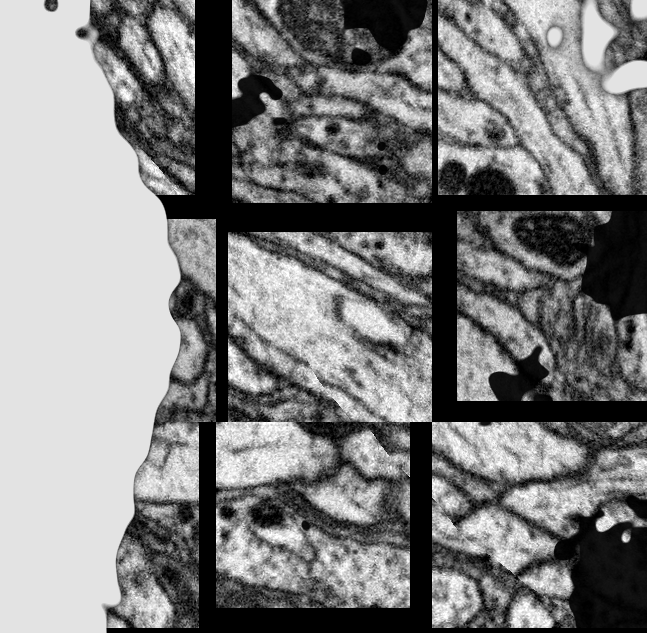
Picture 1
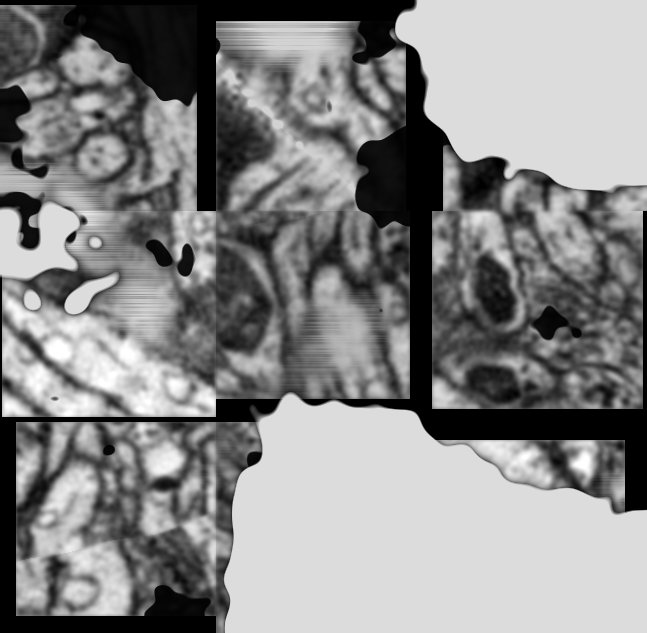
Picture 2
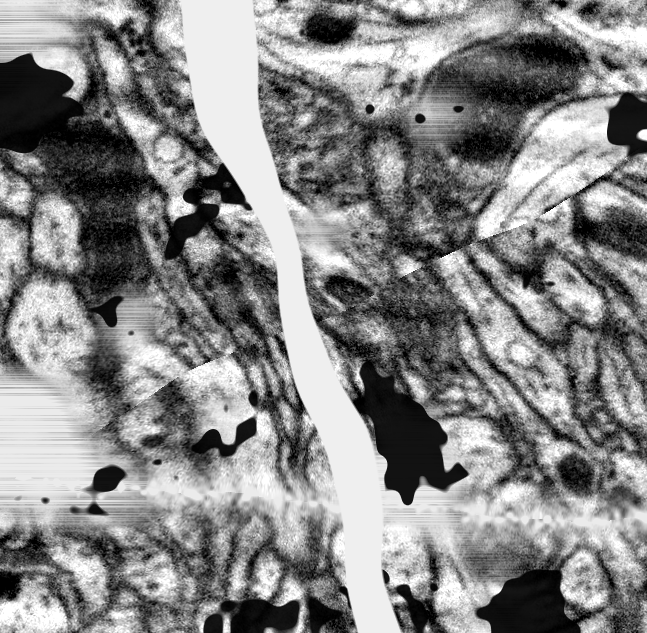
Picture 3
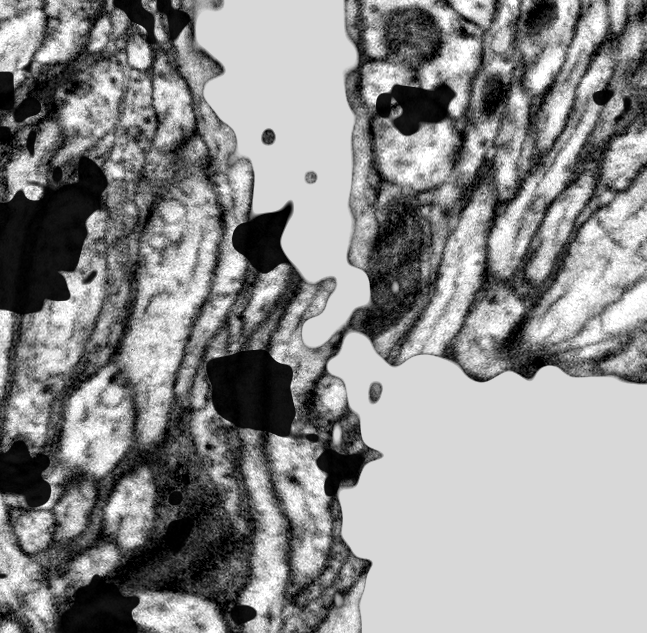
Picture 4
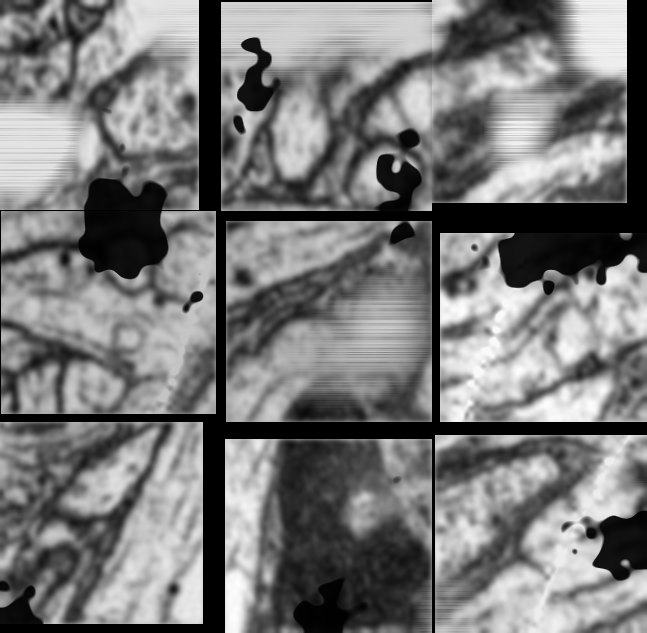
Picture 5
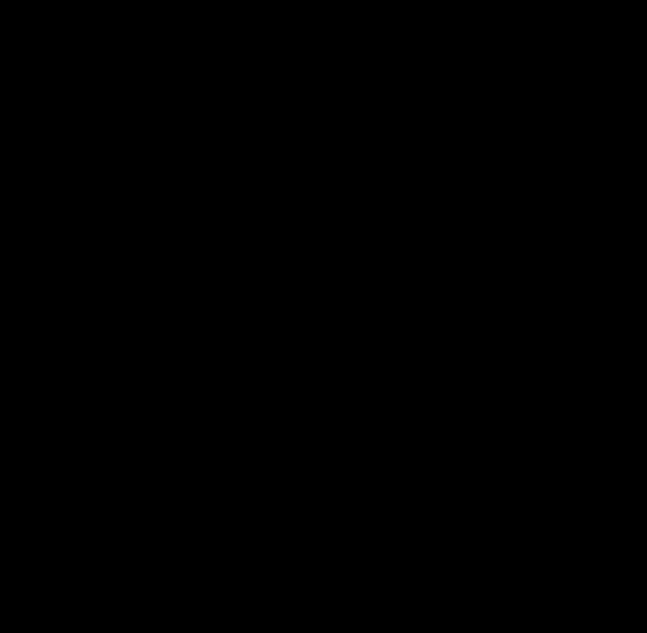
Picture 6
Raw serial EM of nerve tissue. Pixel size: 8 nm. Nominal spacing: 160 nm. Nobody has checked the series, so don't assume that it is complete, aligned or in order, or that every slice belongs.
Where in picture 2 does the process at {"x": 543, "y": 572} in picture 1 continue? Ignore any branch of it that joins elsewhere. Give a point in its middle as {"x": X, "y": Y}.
{"x": 368, "y": 81}

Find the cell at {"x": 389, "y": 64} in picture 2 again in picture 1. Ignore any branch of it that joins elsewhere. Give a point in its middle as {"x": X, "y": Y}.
{"x": 527, "y": 618}

